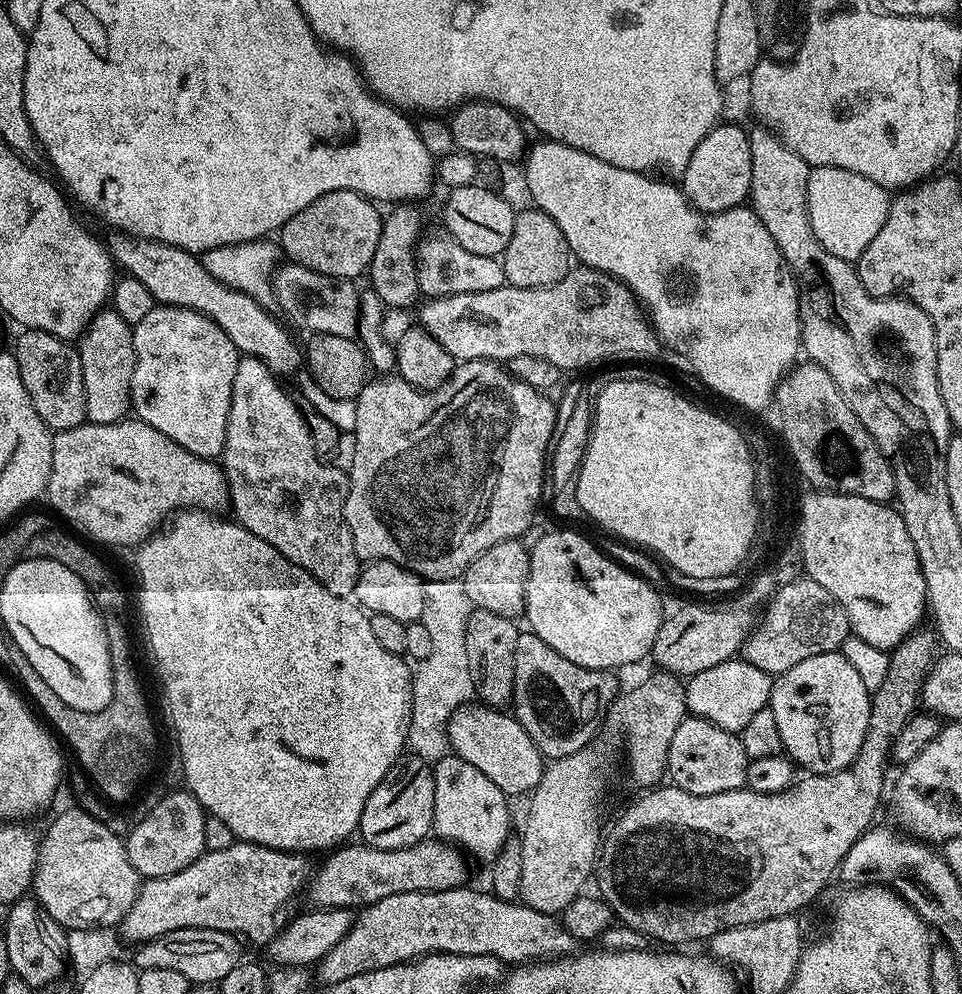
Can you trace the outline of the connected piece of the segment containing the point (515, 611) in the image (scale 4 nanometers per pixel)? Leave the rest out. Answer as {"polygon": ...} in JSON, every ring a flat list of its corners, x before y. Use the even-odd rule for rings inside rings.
{"polygon":[[519,539,503,540,483,552,464,572,463,595,473,609,490,610,502,618,516,618,523,613,526,586,530,574,529,549]]}

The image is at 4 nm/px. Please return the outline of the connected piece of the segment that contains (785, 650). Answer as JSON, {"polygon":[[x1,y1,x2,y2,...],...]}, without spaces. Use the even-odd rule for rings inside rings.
{"polygon":[[807,578,790,582,776,589,772,602,764,621,755,625,742,649,742,658,750,662,750,666,758,666,758,670,775,678,790,670,790,666,798,666,798,662,814,658,814,654,843,649,844,640,850,635,848,615,829,592,818,586,818,582]]}

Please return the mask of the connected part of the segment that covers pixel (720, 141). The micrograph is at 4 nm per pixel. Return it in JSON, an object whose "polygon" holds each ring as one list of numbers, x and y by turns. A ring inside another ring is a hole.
{"polygon":[[723,124,716,125,695,147,680,176,680,186,688,203,702,212,738,208,749,197,751,157,748,132,734,124]]}

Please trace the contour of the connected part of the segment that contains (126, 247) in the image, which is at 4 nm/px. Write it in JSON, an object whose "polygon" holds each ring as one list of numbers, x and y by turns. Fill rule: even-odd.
{"polygon":[[113,231,112,237,106,240,106,247,113,261,117,265,124,267,123,271,127,275,138,278,138,282,142,282,142,286,146,286,146,290,150,290,150,294,156,299,157,305,169,304,181,310,190,312,201,312,203,316,211,320,215,327,219,328,223,335,227,336,229,341,235,346,237,353,253,356,262,362,266,362,266,366,278,378,285,378,291,372,301,371,302,368,302,348,296,345,296,340,272,317,273,313,269,309,263,308,258,302,254,302,254,298,250,298,250,294,242,294,238,290,234,290,230,286,226,286,222,282,218,282,218,278,214,278,214,274,209,274,202,266,199,258,194,259,193,253,182,250,178,246,170,246,163,244,157,240,143,240,141,236,130,236,126,232],[192,260,192,268,196,272,188,273,186,269,180,268,183,264,188,264]]}

